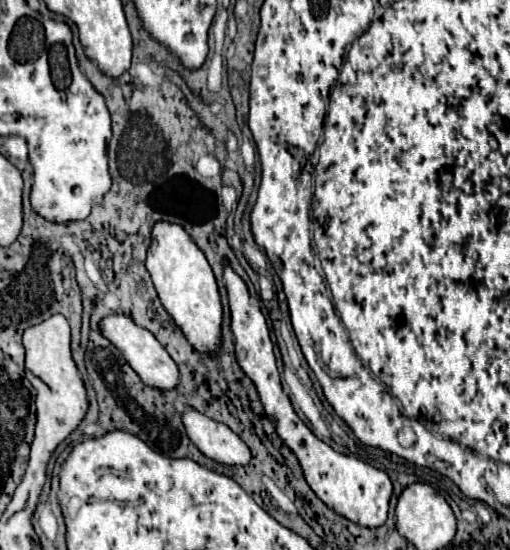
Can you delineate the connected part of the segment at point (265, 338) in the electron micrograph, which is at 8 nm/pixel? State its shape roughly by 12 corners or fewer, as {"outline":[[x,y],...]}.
{"outline":[[229,266],[237,362],[323,504],[359,526],[387,520],[389,476],[335,452],[281,388],[269,328]]}

